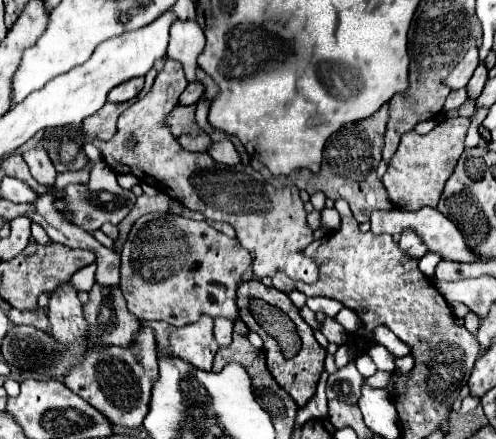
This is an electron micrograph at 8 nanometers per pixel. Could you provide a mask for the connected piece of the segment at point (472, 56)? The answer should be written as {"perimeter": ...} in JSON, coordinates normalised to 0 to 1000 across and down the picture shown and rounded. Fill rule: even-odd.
{"perimeter":[[[950,107],[950,112],[938,121],[933,139],[929,139],[929,144],[921,144],[921,153],[905,166],[905,175],[897,180],[897,194],[901,194],[901,198],[909,198],[909,207],[938,198],[938,194],[946,189],[950,171],[954,171],[954,162],[958,162],[962,144],[966,144],[962,107]]]}

